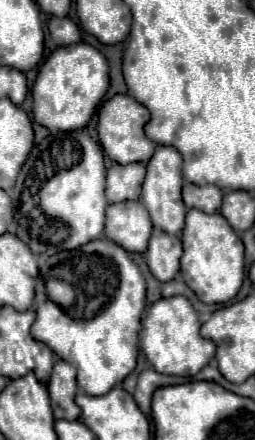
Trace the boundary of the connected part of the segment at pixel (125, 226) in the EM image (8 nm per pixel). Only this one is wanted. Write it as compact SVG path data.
M118 202L106 208L104 234L128 252L144 252L152 232L148 210L140 202Z

